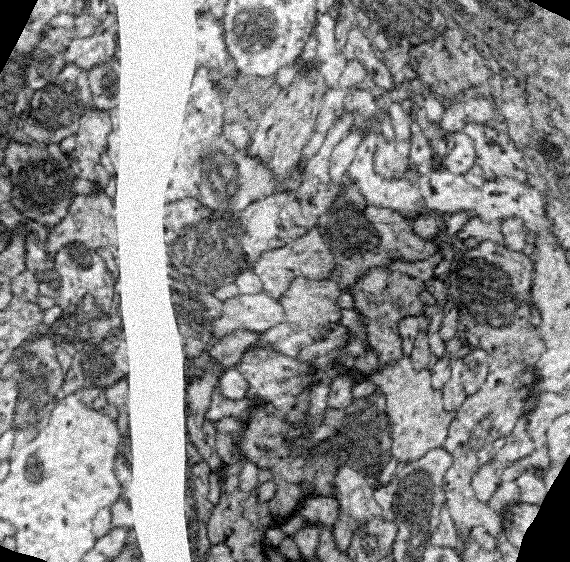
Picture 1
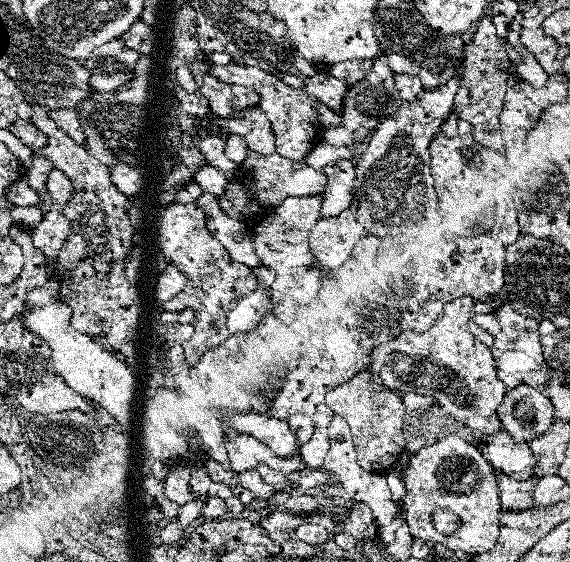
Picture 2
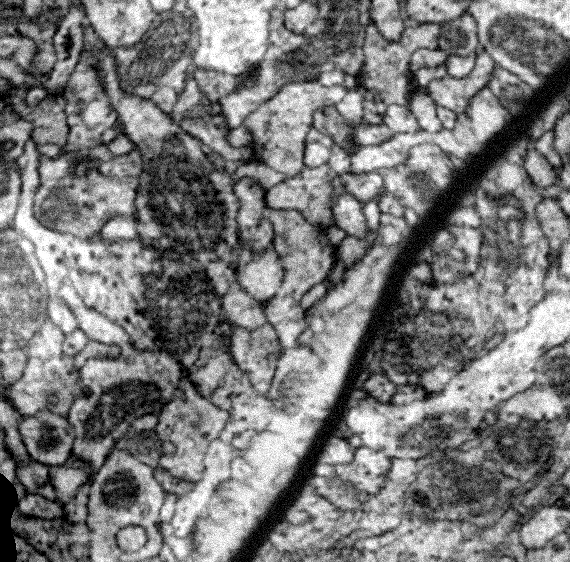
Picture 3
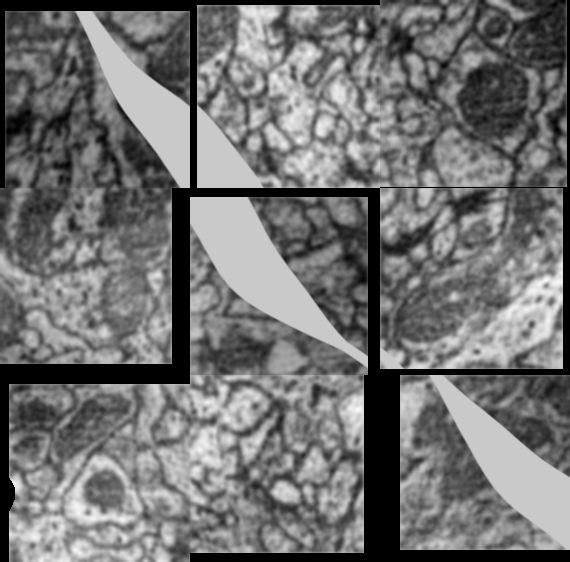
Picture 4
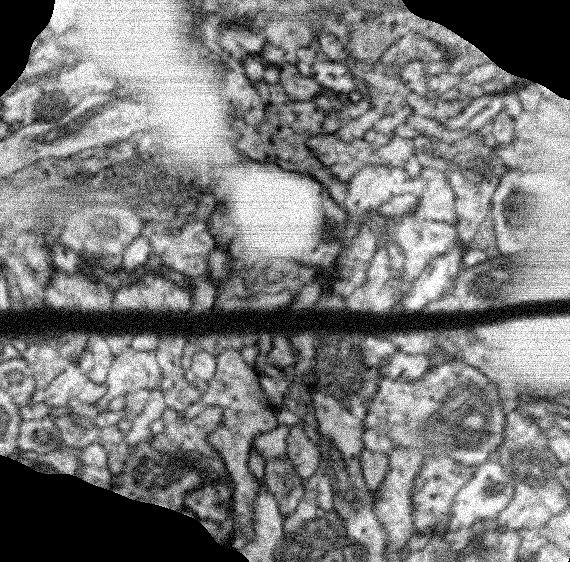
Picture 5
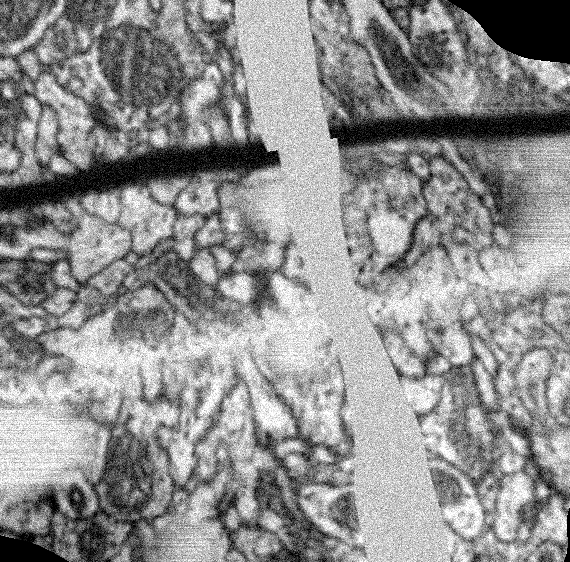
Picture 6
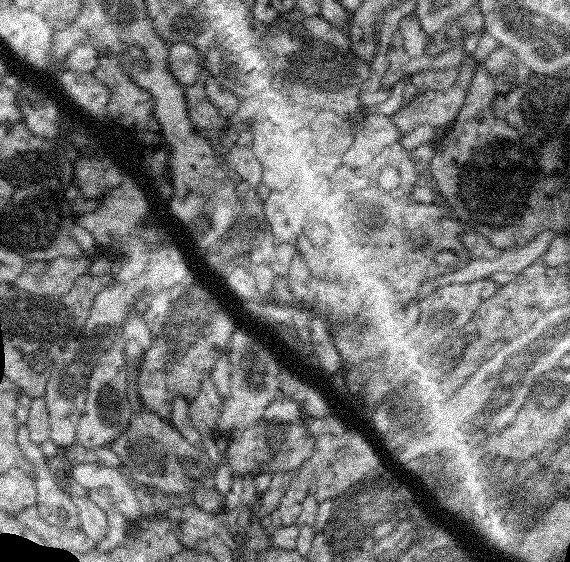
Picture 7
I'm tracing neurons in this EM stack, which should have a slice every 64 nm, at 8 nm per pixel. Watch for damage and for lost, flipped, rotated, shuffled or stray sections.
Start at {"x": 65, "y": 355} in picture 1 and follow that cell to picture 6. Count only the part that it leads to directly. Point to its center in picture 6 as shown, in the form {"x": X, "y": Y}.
{"x": 31, "y": 327}

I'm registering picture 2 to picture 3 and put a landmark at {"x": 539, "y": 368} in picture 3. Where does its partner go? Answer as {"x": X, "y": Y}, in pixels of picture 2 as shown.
{"x": 46, "y": 362}

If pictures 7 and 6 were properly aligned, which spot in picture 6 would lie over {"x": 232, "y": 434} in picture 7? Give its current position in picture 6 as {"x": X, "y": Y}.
{"x": 425, "y": 332}

